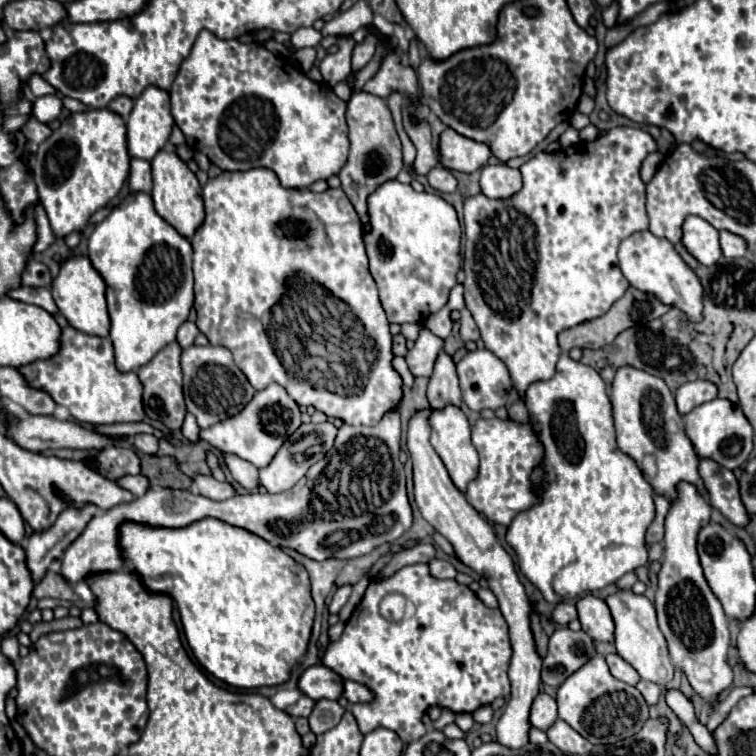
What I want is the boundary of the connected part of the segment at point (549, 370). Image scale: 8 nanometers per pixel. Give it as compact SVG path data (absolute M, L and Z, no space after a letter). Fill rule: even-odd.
M617 126L607 130L603 136L597 136L593 142L579 142L575 146L563 148L559 152L539 152L533 158L529 158L519 170L521 176L525 176L525 186L513 194L511 198L505 200L489 200L485 194L477 194L465 200L465 236L467 236L467 244L465 244L465 258L463 258L463 272L465 272L465 306L467 310L473 314L479 330L481 330L481 338L485 342L485 348L491 350L497 358L501 358L505 362L505 366L509 368L511 380L515 384L515 388L519 390L521 396L525 396L525 388L533 382L533 380L549 380L555 372L555 364L557 364L557 356L561 354L561 348L557 344L557 334L583 324L587 320L599 318L603 316L629 288L629 282L625 280L623 272L619 270L619 260L617 260L617 250L623 238L631 236L637 230L647 230L649 226L649 218L645 212L645 184L639 176L639 168L641 162L645 160L645 156L649 152L655 152L657 144L653 140L653 136L641 128L635 126Z

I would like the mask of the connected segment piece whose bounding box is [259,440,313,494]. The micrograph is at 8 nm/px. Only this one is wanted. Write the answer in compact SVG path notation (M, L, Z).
M287 440L281 450L277 452L277 456L271 460L271 464L263 470L259 470L261 476L261 486L269 492L269 494L277 494L277 492L285 492L289 488L293 488L309 470L309 466L313 464L313 458L305 460L303 464L293 462L293 454L291 454L291 442Z

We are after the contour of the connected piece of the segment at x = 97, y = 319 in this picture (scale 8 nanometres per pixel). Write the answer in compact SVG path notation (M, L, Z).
M85 256L71 258L65 264L61 264L59 276L53 280L51 292L53 292L53 300L59 312L67 318L67 322L73 328L89 336L101 336L101 338L109 336L111 324L109 324L109 314L107 314L107 304L105 304L105 282L101 280L101 276L97 276L97 270L89 264Z

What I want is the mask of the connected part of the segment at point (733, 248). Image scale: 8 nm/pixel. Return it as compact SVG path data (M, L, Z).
M721 230L719 234L721 234L723 256L727 256L727 258L743 258L747 254L745 238L741 238L737 234L731 234L731 232L725 232L725 230Z

